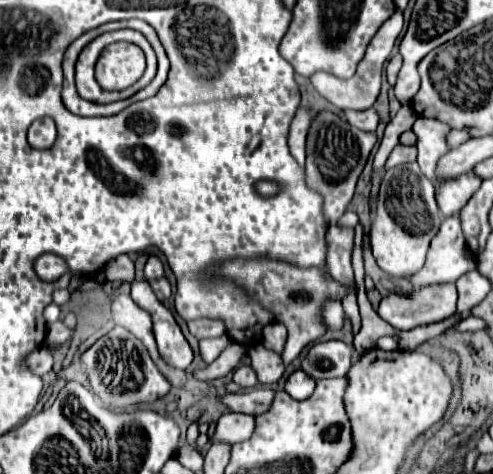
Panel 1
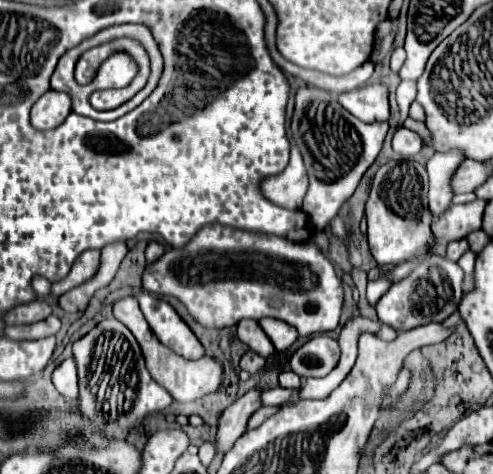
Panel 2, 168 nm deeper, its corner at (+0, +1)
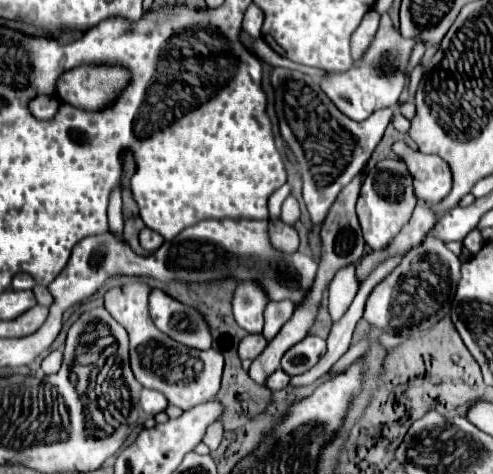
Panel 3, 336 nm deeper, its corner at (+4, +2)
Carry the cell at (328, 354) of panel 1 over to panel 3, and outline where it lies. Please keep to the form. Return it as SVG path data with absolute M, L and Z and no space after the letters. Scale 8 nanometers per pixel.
M307 336L305 340L301 340L299 344L295 344L293 348L289 348L281 360L281 368L289 374L289 376L297 376L303 374L307 370L311 370L319 358L327 352L325 340L319 336Z

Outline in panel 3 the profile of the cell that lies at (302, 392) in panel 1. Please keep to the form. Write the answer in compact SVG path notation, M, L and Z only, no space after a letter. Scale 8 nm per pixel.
M277 370L271 378L267 378L267 388L269 390L281 390L281 388L285 388L289 384L289 376L283 372L283 370Z

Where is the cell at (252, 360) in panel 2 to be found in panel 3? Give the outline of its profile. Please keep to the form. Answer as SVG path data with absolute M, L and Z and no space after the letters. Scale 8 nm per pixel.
M249 334L239 344L239 358L241 360L255 360L267 346L267 340L263 334Z

